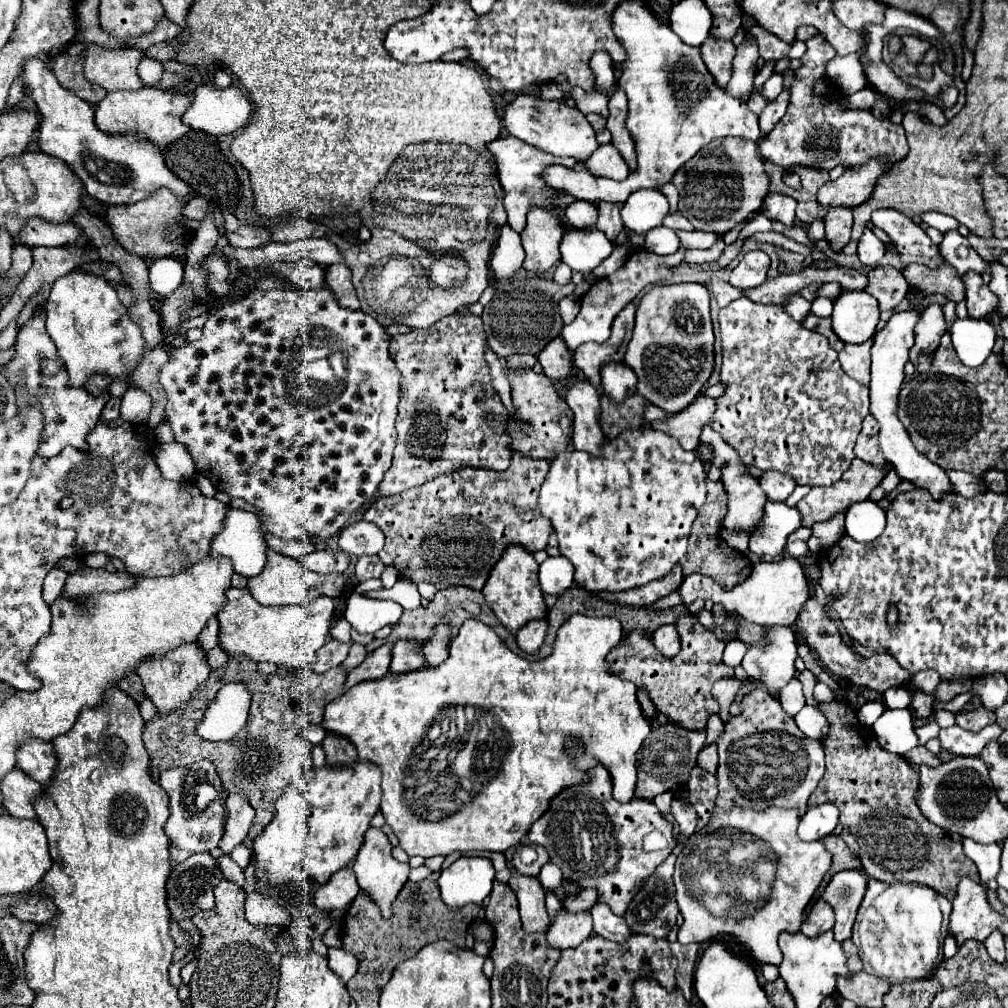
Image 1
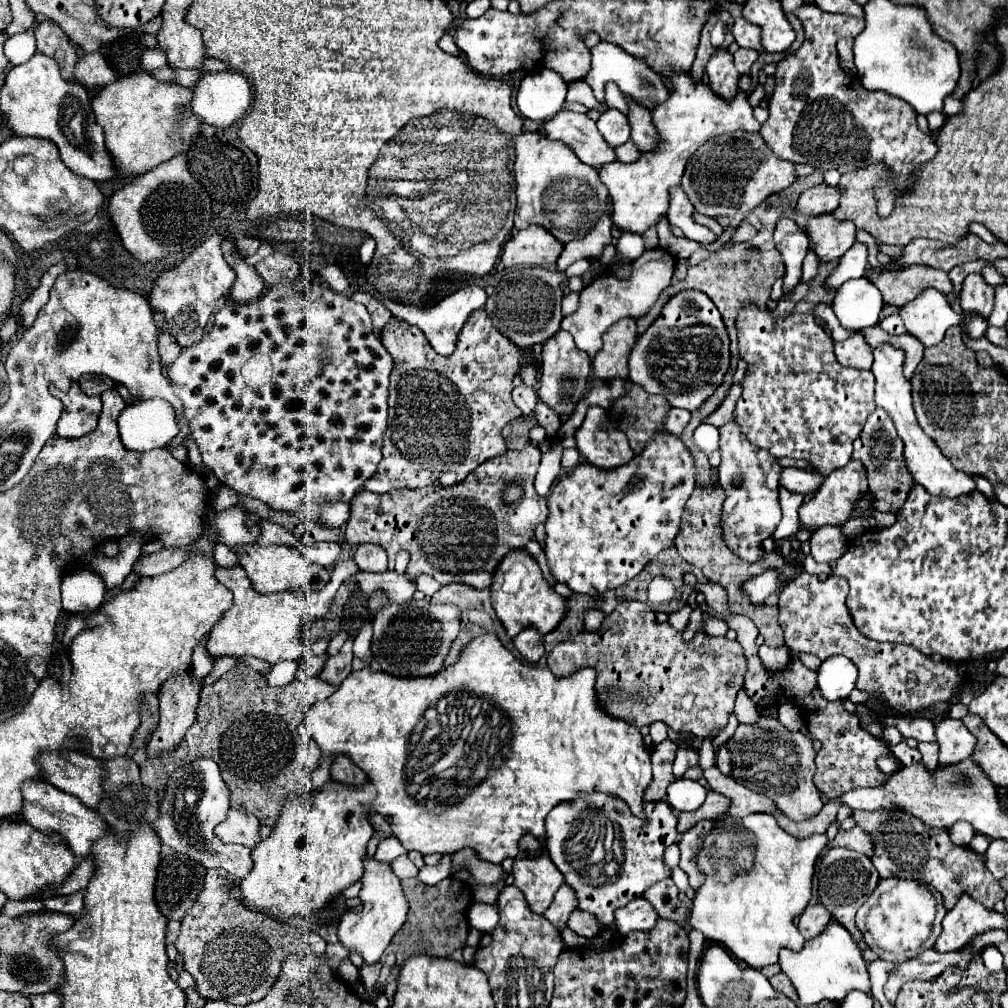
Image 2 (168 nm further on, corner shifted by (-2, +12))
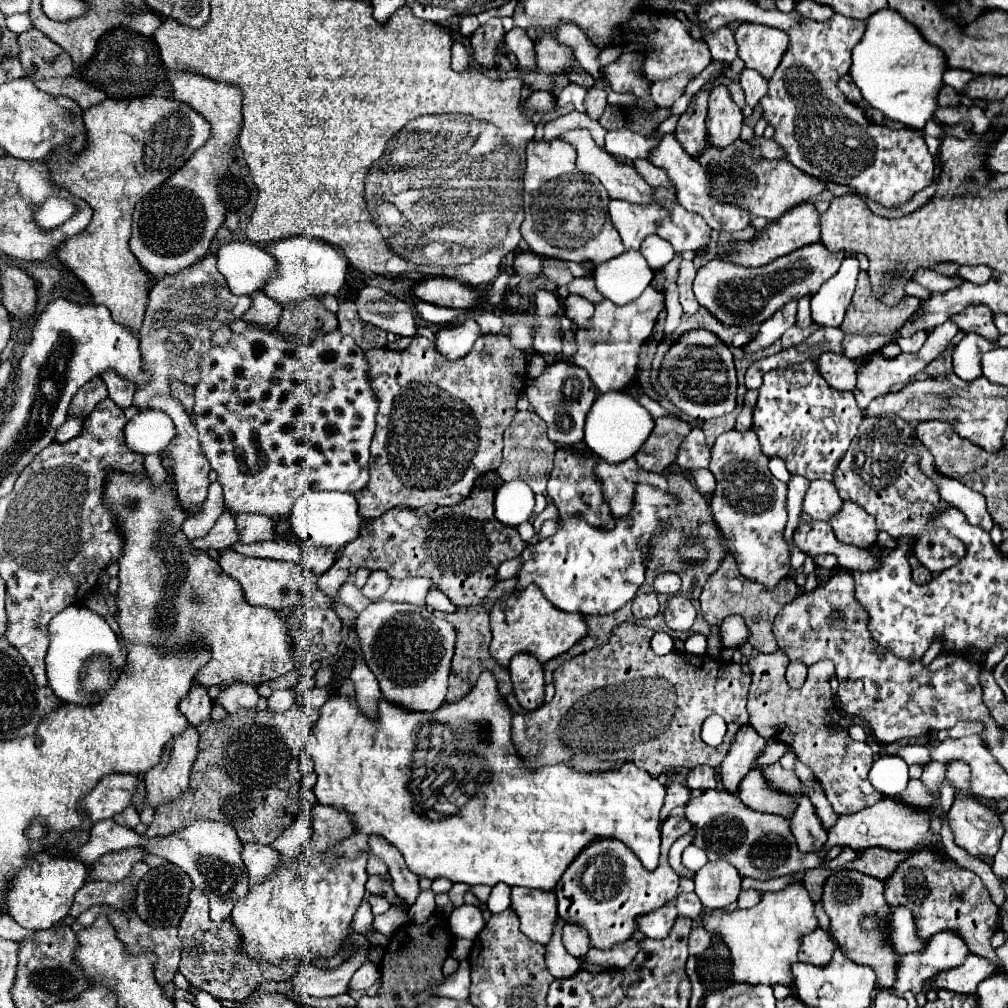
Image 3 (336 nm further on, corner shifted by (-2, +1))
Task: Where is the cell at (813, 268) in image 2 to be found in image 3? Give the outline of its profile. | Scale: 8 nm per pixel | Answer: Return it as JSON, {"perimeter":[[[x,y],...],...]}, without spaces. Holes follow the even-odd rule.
{"perimeter":[[[804,296],[798,304],[798,314],[796,314],[796,324],[798,326],[810,326],[812,318],[810,318],[810,298],[812,296]]]}

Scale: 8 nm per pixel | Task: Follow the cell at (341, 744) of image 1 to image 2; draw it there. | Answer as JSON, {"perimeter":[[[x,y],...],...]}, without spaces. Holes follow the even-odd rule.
{"perimeter":[[[336,757],[332,767],[330,767],[330,775],[334,781],[338,783],[344,783],[344,785],[354,785],[354,787],[360,787],[364,785],[364,771],[360,771],[356,765],[348,763],[346,757]]]}

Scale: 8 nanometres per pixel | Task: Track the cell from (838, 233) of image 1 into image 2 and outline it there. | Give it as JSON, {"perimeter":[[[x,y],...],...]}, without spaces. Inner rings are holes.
{"perimeter":[[[834,215],[812,217],[806,225],[810,249],[820,261],[832,263],[840,259],[856,241],[856,225],[852,221],[836,221]]]}

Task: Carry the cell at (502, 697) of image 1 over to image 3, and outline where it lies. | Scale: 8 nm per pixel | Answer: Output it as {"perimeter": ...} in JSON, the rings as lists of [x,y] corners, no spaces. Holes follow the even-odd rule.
{"perimeter":[[[484,670],[480,674],[480,678],[472,686],[472,690],[468,690],[466,696],[462,696],[456,702],[444,702],[434,712],[414,712],[414,710],[408,710],[404,706],[396,706],[394,702],[390,702],[386,698],[380,698],[376,702],[376,706],[378,706],[376,718],[370,718],[366,712],[362,712],[356,698],[346,696],[346,694],[336,694],[322,706],[318,724],[312,728],[310,740],[308,740],[310,756],[314,760],[314,770],[318,774],[318,782],[316,782],[314,792],[316,792],[316,800],[320,804],[332,804],[332,806],[344,808],[346,812],[354,814],[354,820],[356,820],[358,830],[362,834],[380,834],[390,844],[394,844],[402,852],[408,868],[414,874],[426,876],[430,880],[450,878],[452,882],[488,884],[488,886],[504,882],[508,886],[528,886],[528,888],[554,890],[558,880],[560,880],[560,874],[566,870],[568,862],[572,862],[572,858],[576,858],[576,854],[592,838],[600,838],[600,836],[614,836],[614,838],[622,840],[626,846],[630,846],[636,852],[636,856],[640,858],[644,868],[648,868],[648,870],[656,868],[656,862],[660,856],[660,818],[658,818],[658,812],[660,812],[660,806],[662,806],[664,794],[666,794],[664,786],[654,776],[650,776],[646,770],[638,768],[630,760],[624,762],[620,770],[586,770],[586,772],[580,772],[566,762],[528,770],[526,758],[518,754],[516,744],[512,740],[512,718],[514,718],[512,708],[504,700],[504,696],[500,694],[496,678],[490,670]]]}

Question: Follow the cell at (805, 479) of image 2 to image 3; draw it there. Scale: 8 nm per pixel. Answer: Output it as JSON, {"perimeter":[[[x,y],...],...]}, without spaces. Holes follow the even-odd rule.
{"perimeter":[[[812,480],[802,502],[802,512],[814,520],[828,520],[834,510],[840,510],[840,496],[832,482]]]}

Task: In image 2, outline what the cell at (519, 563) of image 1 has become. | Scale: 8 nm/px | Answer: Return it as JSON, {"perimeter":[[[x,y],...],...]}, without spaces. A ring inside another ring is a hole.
{"perimeter":[[[524,549],[512,551],[510,555],[504,557],[504,561],[500,563],[500,567],[494,573],[490,591],[492,591],[492,607],[510,639],[528,627],[536,627],[542,635],[546,635],[546,633],[554,631],[556,625],[560,625],[560,621],[564,619],[564,615],[568,611],[566,597],[558,595],[548,585],[548,581],[540,573],[538,563]]]}

